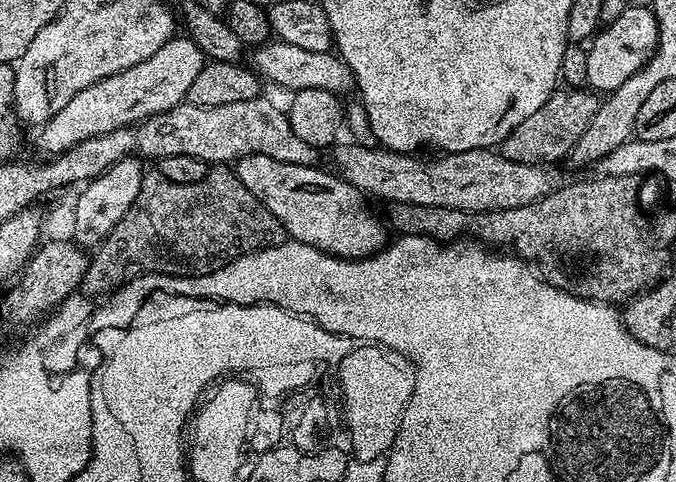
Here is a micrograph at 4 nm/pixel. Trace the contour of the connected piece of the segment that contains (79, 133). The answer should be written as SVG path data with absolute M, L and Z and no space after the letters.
M177 34L171 40L167 40L162 46L162 50L154 50L146 62L138 62L138 66L130 66L130 70L122 70L110 78L102 78L94 82L94 86L86 86L58 114L54 114L48 120L48 123L39 129L40 148L49 157L59 156L60 153L78 146L80 142L86 142L95 136L110 134L119 128L131 128L142 120L148 120L151 116L163 116L174 106L185 103L188 98L190 85L194 78L198 78L198 70L202 70L206 63L206 57L201 48L195 44L191 36L187 34Z

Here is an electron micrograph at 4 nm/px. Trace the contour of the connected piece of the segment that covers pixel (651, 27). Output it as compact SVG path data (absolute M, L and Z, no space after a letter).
M629 6L614 22L604 24L587 45L587 87L600 94L618 90L626 78L630 78L656 52L658 22L651 7Z

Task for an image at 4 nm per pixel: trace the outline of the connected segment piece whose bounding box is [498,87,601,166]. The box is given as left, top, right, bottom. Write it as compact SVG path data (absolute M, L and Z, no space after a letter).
M569 87L567 90L553 92L543 106L530 114L530 118L518 122L518 126L510 130L508 137L498 146L500 155L510 158L510 162L552 166L555 160L563 156L565 159L571 153L578 138L582 138L586 131L586 126L590 126L590 118L594 118L600 102L601 97L595 91L583 87Z

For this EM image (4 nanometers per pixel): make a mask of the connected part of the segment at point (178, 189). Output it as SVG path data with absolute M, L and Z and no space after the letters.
M228 166L209 167L206 178L193 184L170 182L158 170L145 171L141 178L140 198L135 208L129 212L127 220L117 228L117 234L105 244L104 251L97 256L88 275L88 287L93 291L112 287L124 277L132 276L139 269L164 269L167 272L203 272L223 264L230 256L245 256L263 248L273 248L283 244L286 233L282 222L266 210L266 206L236 177L235 171Z

